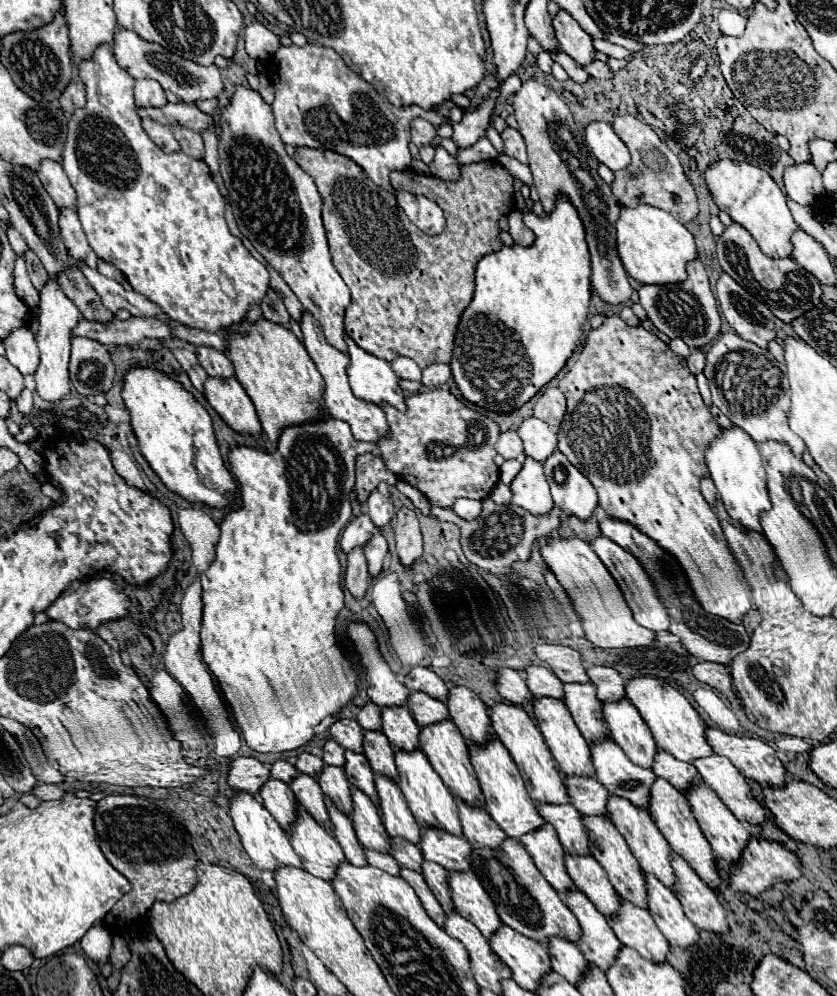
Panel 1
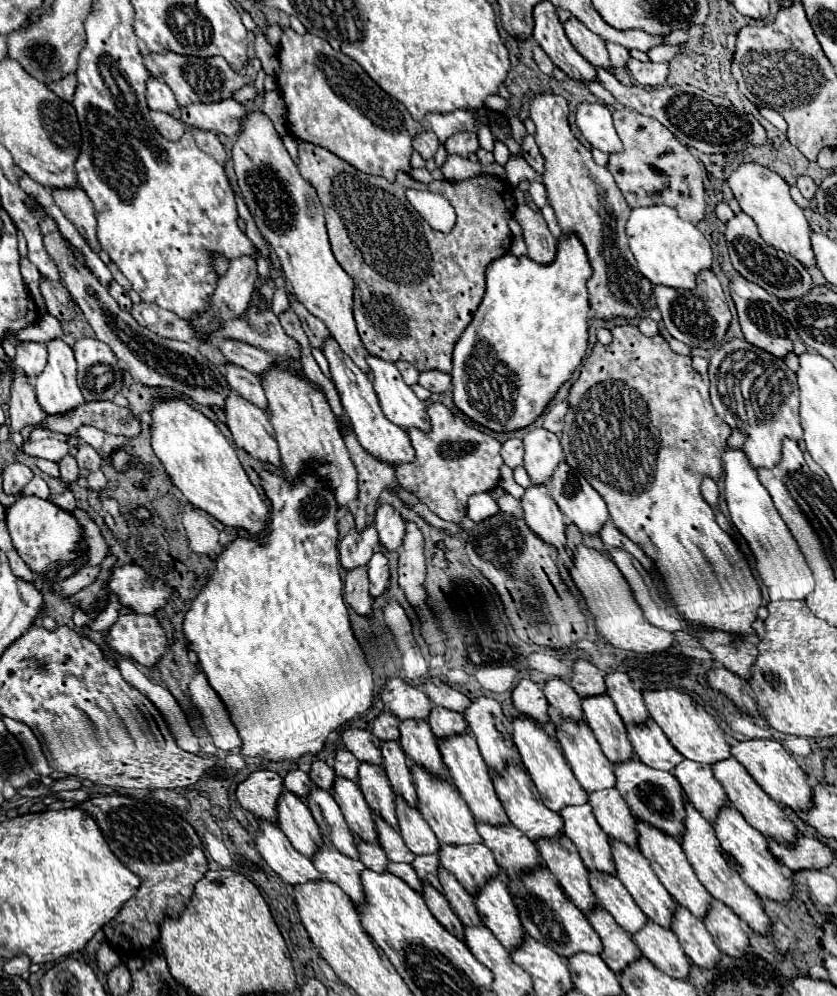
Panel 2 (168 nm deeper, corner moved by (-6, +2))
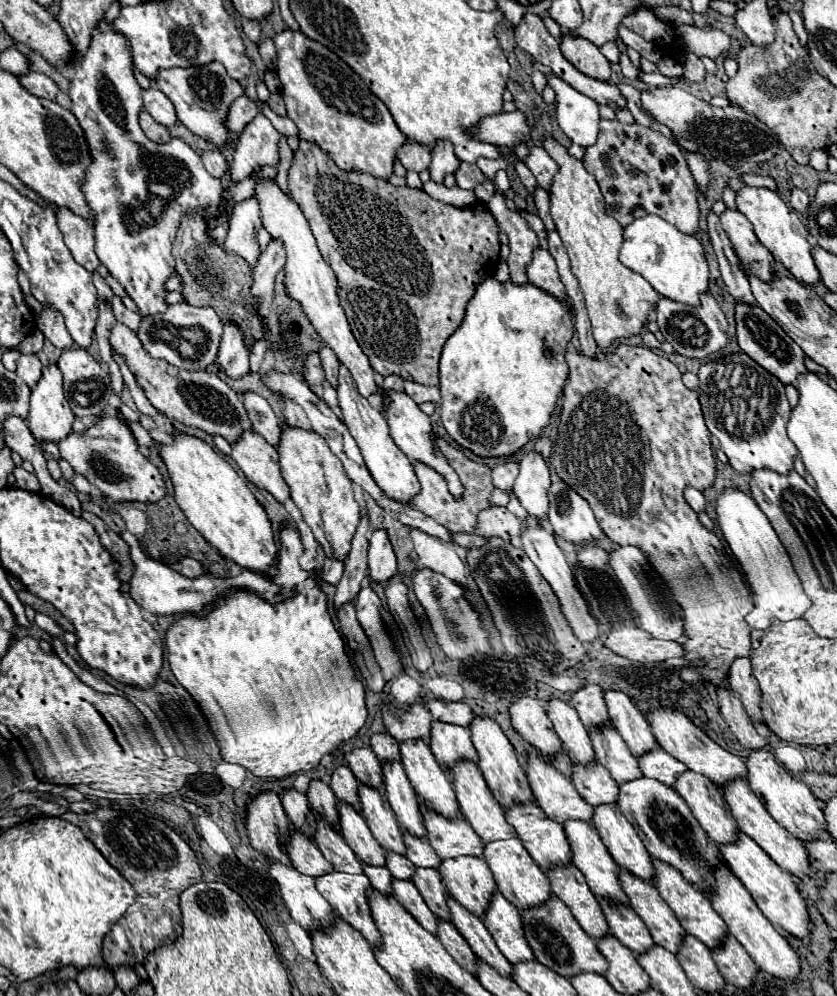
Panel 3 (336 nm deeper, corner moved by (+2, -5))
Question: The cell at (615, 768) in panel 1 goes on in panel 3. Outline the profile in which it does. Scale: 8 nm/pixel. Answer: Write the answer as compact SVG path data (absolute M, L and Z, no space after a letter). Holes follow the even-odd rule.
M637 778L619 786L617 806L633 824L651 856L677 868L693 886L709 892L713 884L713 868L721 860L719 848L705 836L705 830L693 818L685 800L667 784L653 778Z

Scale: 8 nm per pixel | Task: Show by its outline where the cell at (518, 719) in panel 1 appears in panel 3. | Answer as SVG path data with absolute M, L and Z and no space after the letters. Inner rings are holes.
M527 754L525 774L529 778L535 802L551 820L591 820L593 806L577 794L573 784L555 766L547 764L537 754Z

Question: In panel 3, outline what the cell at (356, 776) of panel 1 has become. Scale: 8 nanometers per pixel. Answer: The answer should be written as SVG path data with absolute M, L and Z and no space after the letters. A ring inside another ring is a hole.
M359 784L359 802L361 802L363 818L365 818L367 826L369 826L369 830L373 832L375 840L385 850L405 854L401 828L399 828L399 824L395 820L395 814L391 810L391 806L385 802L383 792L373 788L373 786Z

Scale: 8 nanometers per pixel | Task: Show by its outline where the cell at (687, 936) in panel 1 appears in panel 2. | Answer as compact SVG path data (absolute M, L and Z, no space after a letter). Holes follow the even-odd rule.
M681 905L675 907L671 931L677 935L685 955L691 959L693 965L713 969L713 965L717 965L717 961L721 959L721 951L715 947L713 937L703 921Z

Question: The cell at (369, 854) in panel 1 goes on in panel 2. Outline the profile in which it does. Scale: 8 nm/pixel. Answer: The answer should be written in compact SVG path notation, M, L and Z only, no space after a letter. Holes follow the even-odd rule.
M389 863L387 871L397 875L399 879L403 879L417 893L423 893L423 881L417 877L417 873L415 873L415 869L411 865L407 865L407 863Z

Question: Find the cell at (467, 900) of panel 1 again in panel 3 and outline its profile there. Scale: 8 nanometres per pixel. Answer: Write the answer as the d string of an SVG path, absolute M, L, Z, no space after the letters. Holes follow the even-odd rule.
M501 892L493 894L493 898L483 914L483 924L489 930L489 934L493 936L501 954L511 964L533 958L533 952L523 934L519 910L509 900L505 900L501 896Z

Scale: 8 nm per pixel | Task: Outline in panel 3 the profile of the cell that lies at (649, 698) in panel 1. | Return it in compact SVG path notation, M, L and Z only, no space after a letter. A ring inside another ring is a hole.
M657 708L657 710L649 712L647 720L651 724L653 736L657 738L659 746L665 748L665 752L669 752L673 758L677 758L679 762L683 762L689 770L707 776L711 782L715 782L719 786L723 786L723 784L727 784L727 782L731 782L735 778L743 778L745 776L745 762L739 756L723 750L717 742L713 742L683 712L679 712L679 710L667 710L667 708Z

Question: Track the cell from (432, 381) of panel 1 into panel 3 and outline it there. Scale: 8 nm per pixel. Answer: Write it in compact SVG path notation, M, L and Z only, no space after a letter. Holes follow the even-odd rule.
M405 382L405 392L409 398L413 398L415 402L441 402L441 392L437 386L425 386L425 384L417 384L417 382Z

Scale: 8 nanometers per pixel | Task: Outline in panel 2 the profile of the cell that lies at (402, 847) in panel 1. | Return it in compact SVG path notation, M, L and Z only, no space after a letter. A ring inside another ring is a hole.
M419 855L419 857L415 857L413 869L421 877L421 881L433 885L437 891L443 893L439 877L437 877L437 869L439 869L439 857L437 855Z

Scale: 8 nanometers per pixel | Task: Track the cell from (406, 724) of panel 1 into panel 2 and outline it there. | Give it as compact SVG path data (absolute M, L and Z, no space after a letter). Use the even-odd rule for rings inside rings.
M421 719L401 721L399 733L401 733L399 743L401 743L405 755L415 765L423 767L427 773L431 773L435 777L449 779L447 767L445 767L441 753L437 749L437 739L435 739L433 731L429 729L427 721L421 721Z

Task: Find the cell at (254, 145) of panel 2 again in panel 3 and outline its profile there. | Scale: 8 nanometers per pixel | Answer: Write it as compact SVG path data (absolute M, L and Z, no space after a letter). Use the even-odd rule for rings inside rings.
M259 178L257 180L253 196L259 200L263 228L271 234L273 240L281 240L283 246L285 246L287 264L285 264L283 270L285 270L287 296L293 298L295 302L299 302L299 306L305 310L305 314L307 314L309 322L313 324L313 328L317 330L317 334L337 354L339 362L347 366L347 370L351 372L359 392L365 398L375 394L377 392L377 382L375 382L375 376L373 376L373 368L369 366L367 356L363 354L363 350L359 348L355 336L351 334L349 322L347 322L345 312L339 304L335 272L323 260L323 256L317 248L315 236L311 232L311 226L309 226L307 218L303 216L299 204L287 192L283 192L275 180L269 180L269 178Z

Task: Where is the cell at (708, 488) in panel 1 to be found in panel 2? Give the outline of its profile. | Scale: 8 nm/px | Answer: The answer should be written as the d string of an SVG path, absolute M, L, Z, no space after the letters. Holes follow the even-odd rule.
M709 477L703 479L703 483L701 483L701 495L703 495L703 499L705 499L711 507L717 507L719 489L717 489L717 483L715 483L713 479L709 479Z

